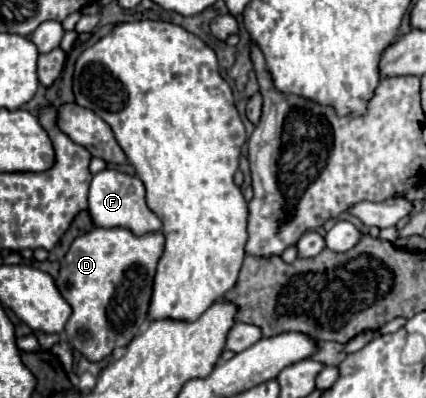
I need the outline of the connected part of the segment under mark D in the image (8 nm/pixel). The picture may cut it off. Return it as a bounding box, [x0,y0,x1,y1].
[56,228,164,362]

